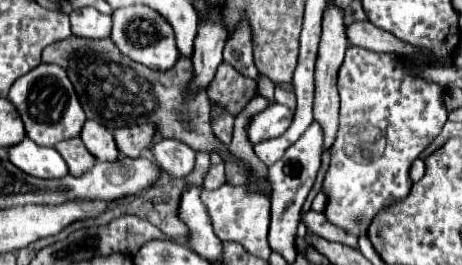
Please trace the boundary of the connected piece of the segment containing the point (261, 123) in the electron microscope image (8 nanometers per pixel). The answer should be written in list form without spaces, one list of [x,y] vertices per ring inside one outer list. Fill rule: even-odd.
[[[272,104],[260,114],[254,114],[246,126],[246,136],[250,144],[258,144],[262,140],[276,138],[286,132],[292,122],[292,112],[282,104]]]

